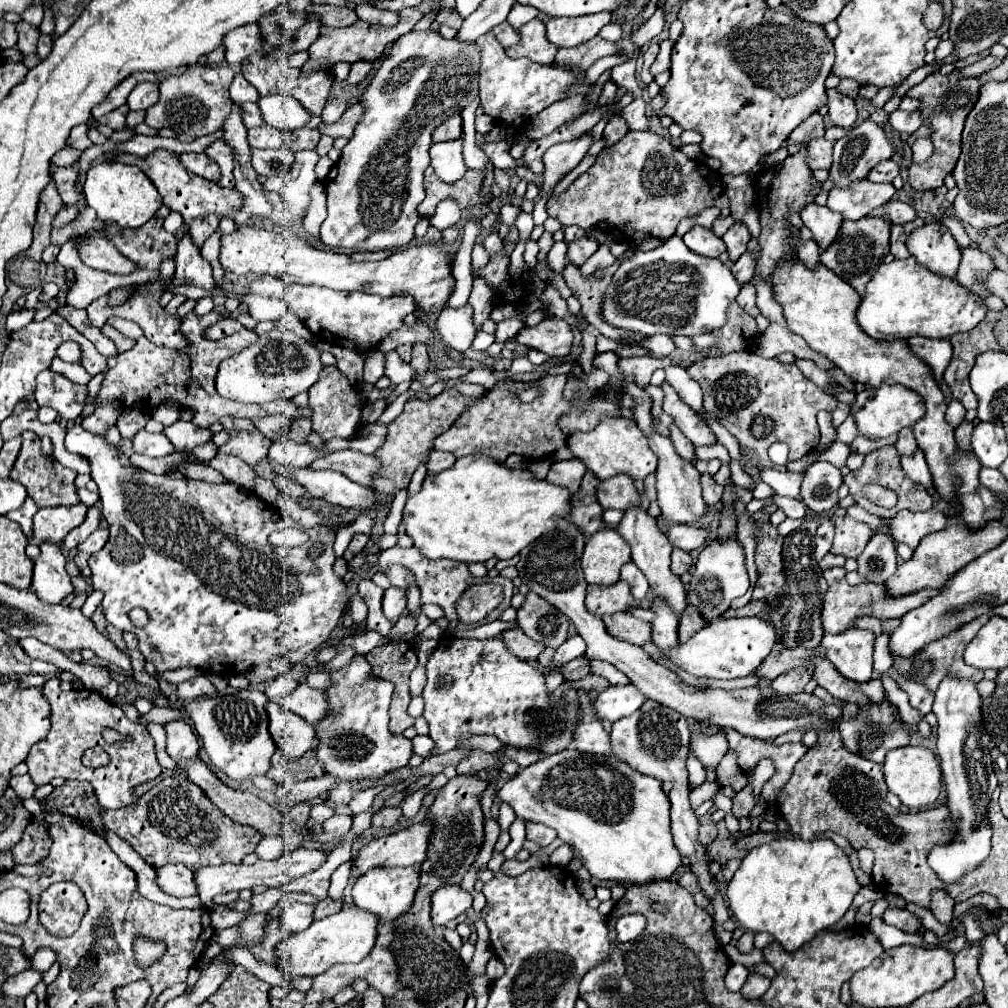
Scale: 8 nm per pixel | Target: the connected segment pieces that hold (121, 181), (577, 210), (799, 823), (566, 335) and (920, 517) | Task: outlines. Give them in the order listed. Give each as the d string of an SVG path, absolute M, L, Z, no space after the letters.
M97 163L89 169L83 191L89 207L97 211L97 217L103 223L115 223L119 227L137 229L139 225L145 225L163 205L161 203L163 197L159 195L155 185L151 185L149 177L143 171L139 171L135 165Z
M629 131L619 143L615 143L607 153L603 153L597 163L577 177L569 189L547 201L547 213L555 217L563 227L577 225L589 229L595 221L607 221L619 229L621 235L631 235L629 231L649 231L653 237L671 237L685 217L695 217L703 209L713 207L713 201L723 193L723 183L719 173L711 171L703 161L689 159L681 149L673 147L667 139L651 131Z
M835 725L835 729L827 733L827 737L819 737L817 745L795 765L791 779L777 793L777 809L781 817L791 823L791 835L795 837L807 841L821 831L835 831L855 849L873 849L873 881L877 887L903 897L907 903L929 907L931 889L945 889L935 877L935 871L927 865L927 849L939 841L947 841L947 833L951 833L947 807L903 815L885 801L885 791L881 765L847 753Z
M545 319L535 327L519 329L515 341L529 349L543 351L549 357L567 357L571 351L573 331L567 321Z
M935 507L935 509L923 511L923 513L911 513L911 511L897 513L891 519L891 527L889 529L891 529L891 537L895 541L899 541L899 543L907 541L915 549L917 543L925 535L945 529L947 523L949 523L947 515Z

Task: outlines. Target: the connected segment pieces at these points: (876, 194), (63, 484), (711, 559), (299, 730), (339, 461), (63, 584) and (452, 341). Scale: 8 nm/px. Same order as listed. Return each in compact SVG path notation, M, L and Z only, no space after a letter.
M855 181L849 187L833 187L829 191L827 207L841 213L845 219L857 221L867 217L877 207L887 203L895 193L891 183L871 183L871 181Z
M23 431L21 439L23 439L23 445L21 445L19 457L17 457L15 465L13 465L11 479L25 485L29 497L37 503L37 507L75 505L75 503L79 503L79 497L75 493L75 485L73 485L77 473L67 469L67 467L61 467L59 461L53 461L51 457L45 457L41 453L41 439L33 431Z
M715 539L701 551L701 555L697 559L695 573L691 577L689 591L687 591L687 599L689 599L689 605L697 607L697 611L701 613L701 617L707 623L709 621L713 623L715 619L719 619L729 609L729 603L735 597L741 597L747 589L749 589L749 577L745 571L743 549L737 545L735 539L723 541L723 543L719 543Z
M267 701L269 715L269 733L277 745L277 749L287 757L301 757L307 749L315 747L315 727L307 725L299 715L283 709L283 705L275 701Z
M351 449L345 451L325 451L323 457L311 463L311 469L331 469L347 475L351 481L371 487L371 477L379 469L379 461L373 455L363 455Z
M53 541L41 543L39 549L41 555L33 561L33 591L45 603L61 603L61 599L73 591L71 577L65 571L67 559Z
M465 305L459 309L445 307L435 321L435 331L441 335L445 345L465 353L477 333L471 305Z

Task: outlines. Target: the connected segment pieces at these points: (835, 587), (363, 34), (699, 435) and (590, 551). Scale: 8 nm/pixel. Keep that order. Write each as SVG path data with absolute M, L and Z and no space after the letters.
M833 567L833 569L827 569L823 571L823 577L829 585L825 597L823 597L823 611L821 611L821 625L823 625L823 631L825 633L841 633L849 627L853 627L853 621L859 617L859 615L871 615L871 617L877 617L877 619L895 619L895 617L901 617L903 613L919 607L923 601L931 599L935 593L939 593L937 589L927 589L923 593L913 593L911 597L887 597L887 593L883 593L883 587L881 585L875 585L875 583L861 583L857 587L851 587L847 581L845 581L845 569L843 567Z
M413 7L401 9L397 15L399 15L399 23L393 25L393 27L385 27L385 25L379 25L379 23L367 23L367 21L361 21L361 19L357 23L353 23L351 27L343 27L343 29L321 25L319 37L307 49L309 61L301 67L301 71L305 71L305 73L321 71L321 63L335 65L339 61L347 61L347 63L355 63L355 61L371 61L373 63L373 61L377 61L383 55L383 51L387 49L387 45L391 45L395 39L399 39L401 35L411 31L415 27L415 23L424 16Z
M661 385L663 389L663 411L669 413L675 421L675 425L681 429L681 433L691 439L691 443L695 445L713 445L715 443L715 435L711 433L711 429L697 417L697 413L685 405L681 401L681 397L677 395L677 391L671 385Z
M609 527L599 529L585 543L581 567L587 583L615 585L619 581L619 571L631 561L631 547L623 537Z

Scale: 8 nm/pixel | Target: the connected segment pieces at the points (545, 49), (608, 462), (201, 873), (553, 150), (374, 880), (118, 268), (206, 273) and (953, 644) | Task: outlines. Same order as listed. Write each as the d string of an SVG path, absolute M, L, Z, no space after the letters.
M539 19L529 21L521 29L521 41L507 49L507 55L511 59L527 57L539 65L553 65L557 47L545 37L545 23Z
M603 417L593 431L571 433L567 437L567 447L573 457L581 459L587 469L597 475L597 479L607 479L617 473L627 473L633 479L645 479L657 469L657 457L649 449L647 439L639 433L635 421L625 417Z
M299 847L291 853L281 855L279 859L273 861L257 861L255 865L219 865L219 867L207 867L207 869L199 869L195 871L195 883L199 885L199 895L201 895L201 903L203 907L211 909L213 907L213 897L219 893L227 893L227 891L241 891L241 889L251 889L255 885L267 885L267 887L279 887L279 885L287 885L289 881L319 869L325 863L327 855L319 849L305 849Z
M585 133L579 139L573 139L569 143L557 143L545 151L543 185L541 185L541 193L539 193L541 197L545 197L567 173L571 173L581 163L581 159L585 157L591 143L593 143L591 137Z
M415 867L369 869L365 875L355 879L353 901L355 901L357 907L379 915L381 923L387 923L387 921L393 921L395 917L399 917L401 913L405 913L411 907L411 901L415 897L417 887L419 887L419 873L417 873Z
M89 237L85 245L81 245L81 239L77 239L77 249L79 249L81 261L91 269L119 273L119 275L129 275L139 269L137 263L133 263L123 253L119 253L115 245L111 245L107 239Z
M181 235L177 243L175 263L177 263L177 271L173 277L173 285L197 285L207 291L215 287L211 265L201 257L199 249L193 245L189 235L187 237Z
M979 617L971 623L967 623L967 627L951 633L949 637L943 637L939 641L933 641L931 645L927 645L927 649L923 649L919 655L917 655L917 667L923 663L923 661L931 661L933 663L933 671L925 677L919 677L915 675L915 683L921 683L927 687L929 693L935 693L935 689L939 687L939 683L945 679L945 677L959 677L959 679L971 679L971 681L981 681L983 679L983 671L975 669L975 667L969 667L963 663L963 651L965 651L965 645L977 635L979 627L987 621L987 617Z

